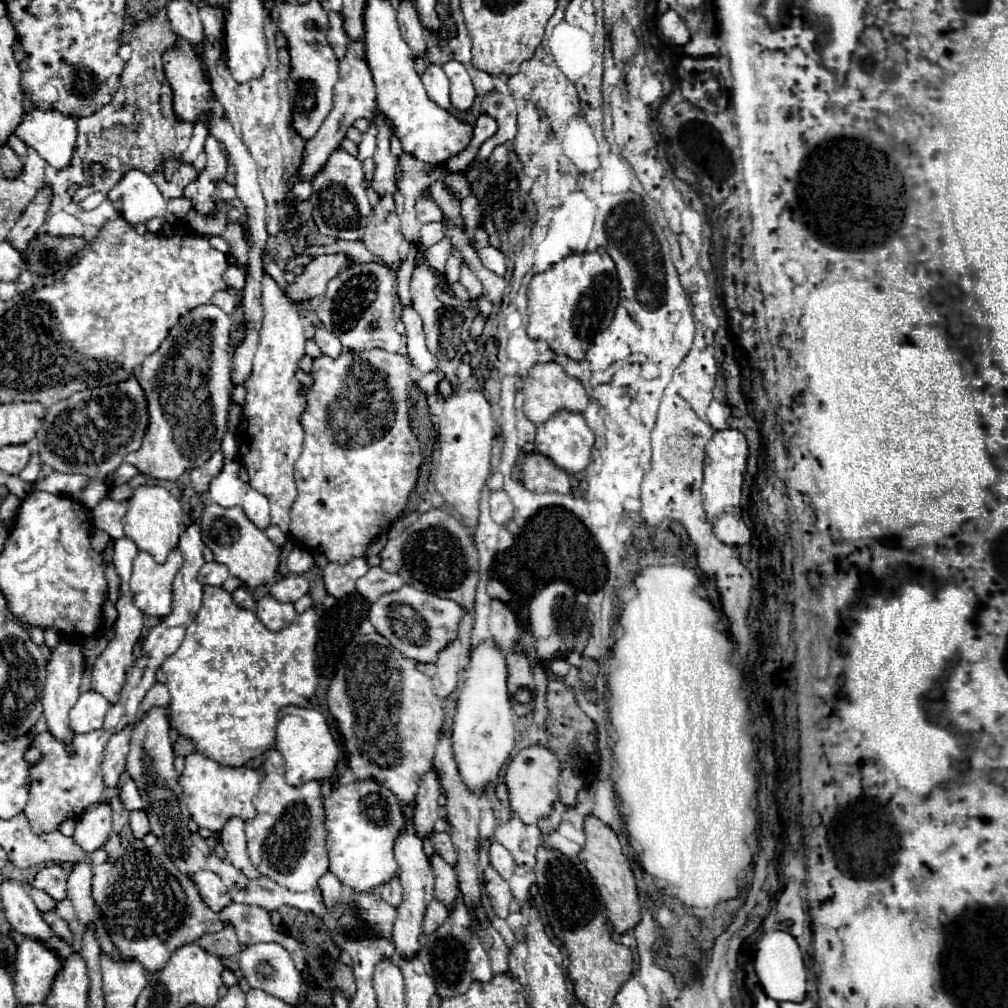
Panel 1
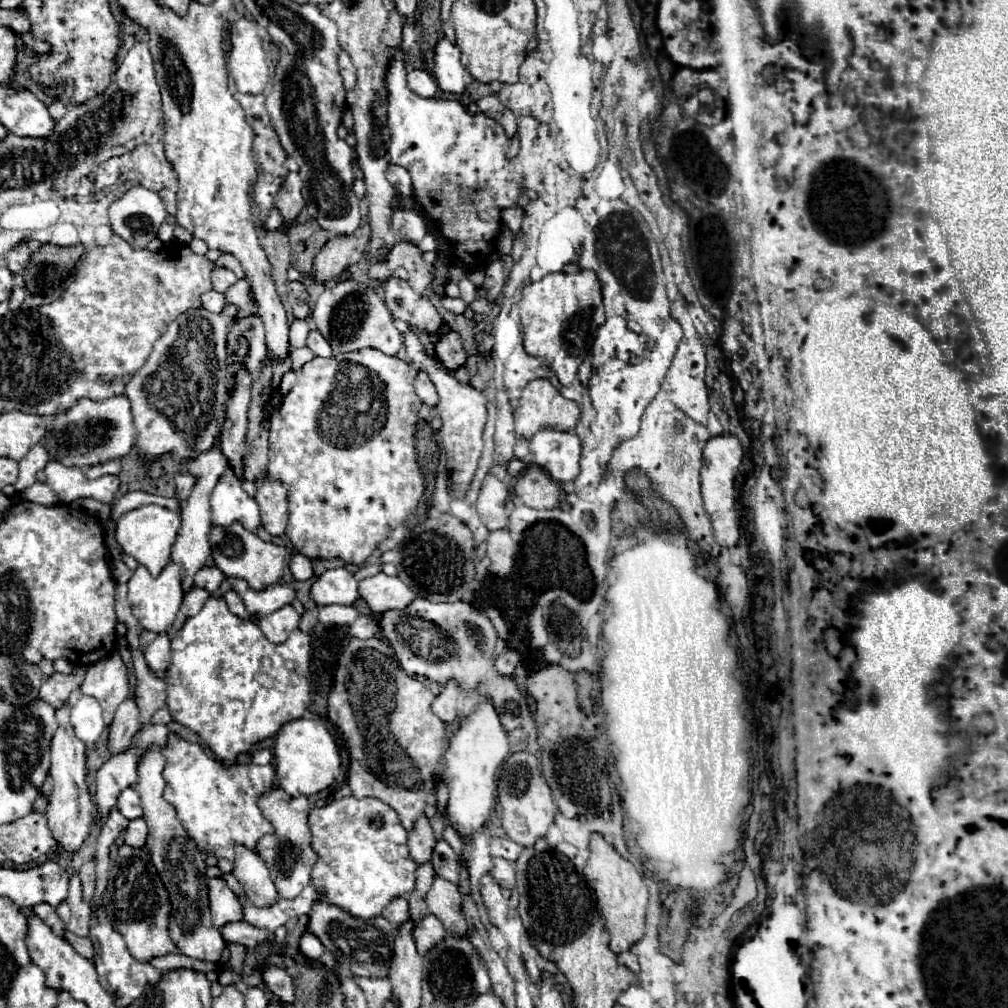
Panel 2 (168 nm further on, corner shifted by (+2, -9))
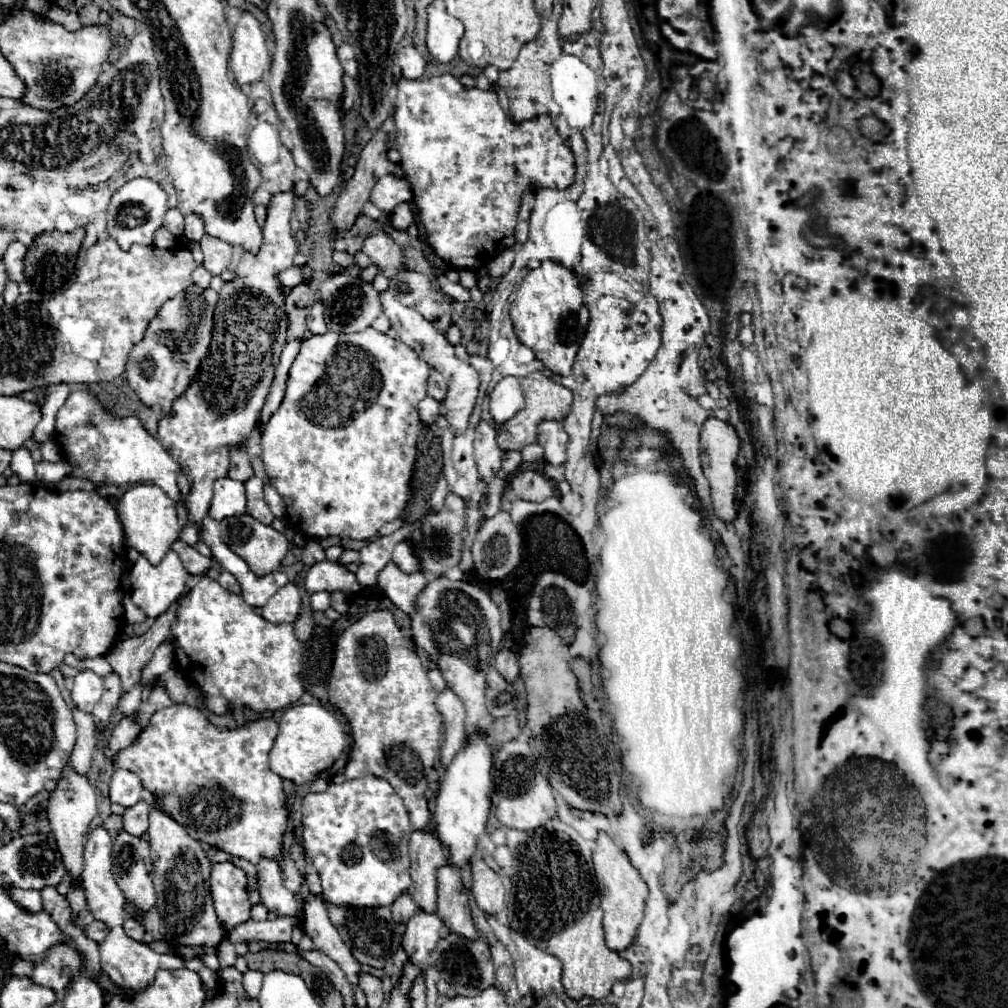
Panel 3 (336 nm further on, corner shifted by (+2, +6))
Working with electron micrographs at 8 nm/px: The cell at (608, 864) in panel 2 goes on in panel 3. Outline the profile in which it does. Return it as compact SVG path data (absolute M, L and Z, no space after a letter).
M604 831L598 833L592 861L594 861L594 871L596 871L596 879L598 879L600 897L602 897L602 909L604 909L606 945L614 951L622 951L632 943L632 939L636 937L638 925L642 923L646 899L648 899L648 887L646 887L640 871L630 863L628 855Z

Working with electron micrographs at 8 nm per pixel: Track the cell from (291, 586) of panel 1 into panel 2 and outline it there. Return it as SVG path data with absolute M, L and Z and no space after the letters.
M226 578L226 580L238 592L238 596L244 600L246 610L254 618L268 616L268 614L276 612L278 608L292 604L292 600L296 598L294 588L288 586L288 584L274 584L274 586L258 592L258 590L252 590L242 578Z

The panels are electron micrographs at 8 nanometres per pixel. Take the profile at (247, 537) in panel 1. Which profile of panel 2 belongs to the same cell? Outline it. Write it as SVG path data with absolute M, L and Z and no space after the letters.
M232 524L228 528L214 526L210 532L210 542L212 542L212 556L214 556L216 566L226 576L244 578L250 584L250 588L254 588L254 590L262 590L262 588L276 584L284 574L286 548L260 540L254 532L246 530L242 524Z

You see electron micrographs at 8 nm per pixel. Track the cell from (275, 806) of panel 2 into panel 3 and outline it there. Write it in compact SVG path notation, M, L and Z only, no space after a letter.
M286 853L282 857L282 881L284 881L284 887L290 889L290 891L296 891L300 887L300 869L296 867L294 859Z

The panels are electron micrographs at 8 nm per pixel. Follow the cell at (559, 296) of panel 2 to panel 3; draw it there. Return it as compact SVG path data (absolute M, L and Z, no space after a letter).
M542 261L538 269L532 269L524 277L516 291L516 299L510 305L510 317L520 343L530 347L552 373L564 377L572 371L580 339L584 337L590 321L584 299L584 283L586 277L576 271L554 261Z

